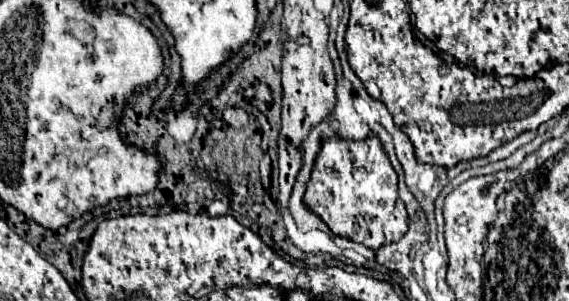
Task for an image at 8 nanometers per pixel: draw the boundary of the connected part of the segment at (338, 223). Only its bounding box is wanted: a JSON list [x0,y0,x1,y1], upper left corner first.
[303,136,409,250]

